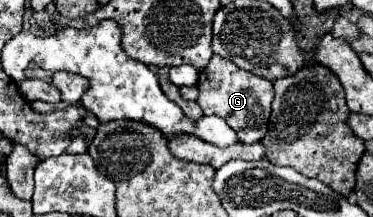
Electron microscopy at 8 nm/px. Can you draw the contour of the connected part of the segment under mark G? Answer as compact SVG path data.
M212 55L208 67L200 71L198 77L198 105L202 107L204 115L218 115L222 117L238 135L238 141L242 143L256 143L266 135L268 129L268 117L270 117L270 103L274 97L272 81L252 75L250 71L244 71L230 63L228 59L220 55Z

